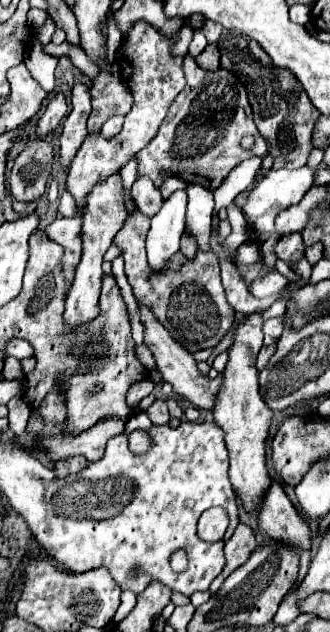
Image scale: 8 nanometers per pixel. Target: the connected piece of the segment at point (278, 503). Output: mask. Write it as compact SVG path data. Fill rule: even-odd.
M272 480L270 488L254 512L258 526L270 538L280 538L296 548L310 548L310 526L288 500L280 482Z

